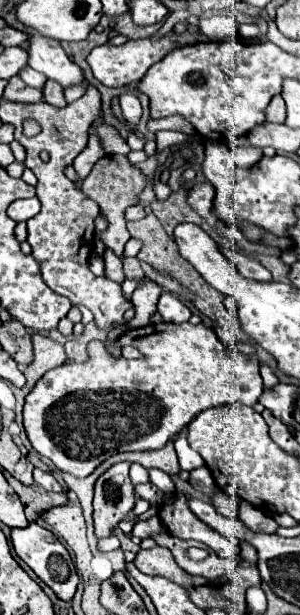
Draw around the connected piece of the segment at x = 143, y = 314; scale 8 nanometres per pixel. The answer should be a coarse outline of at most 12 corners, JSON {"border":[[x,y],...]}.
{"border":[[142,285],[134,291],[136,315],[128,327],[150,325],[156,313],[160,287]]}

